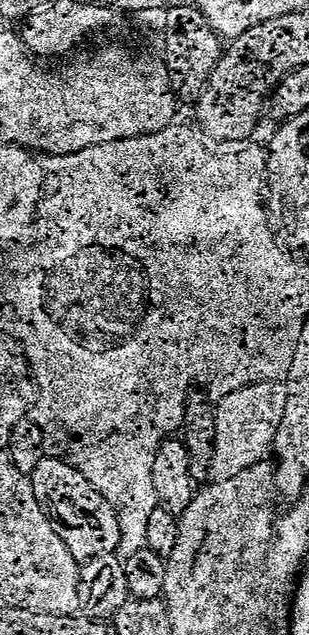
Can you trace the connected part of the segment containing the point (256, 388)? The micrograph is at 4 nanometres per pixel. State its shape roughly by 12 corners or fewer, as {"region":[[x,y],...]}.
{"region":[[252,383],[215,404],[212,483],[273,450],[288,388]]}

